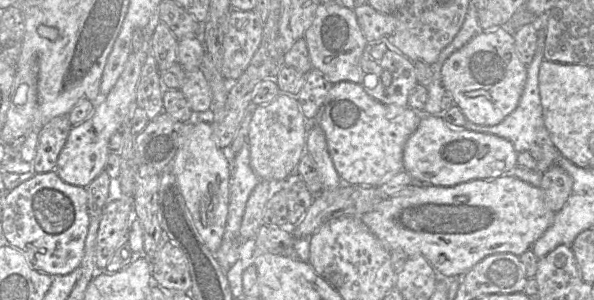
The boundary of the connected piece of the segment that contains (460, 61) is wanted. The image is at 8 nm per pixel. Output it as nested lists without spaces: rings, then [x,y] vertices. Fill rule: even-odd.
[[[503,28],[491,32],[481,32],[459,50],[452,53],[441,68],[442,84],[465,118],[477,125],[494,126],[501,123],[518,106],[523,93],[527,66],[518,58],[514,36]]]

